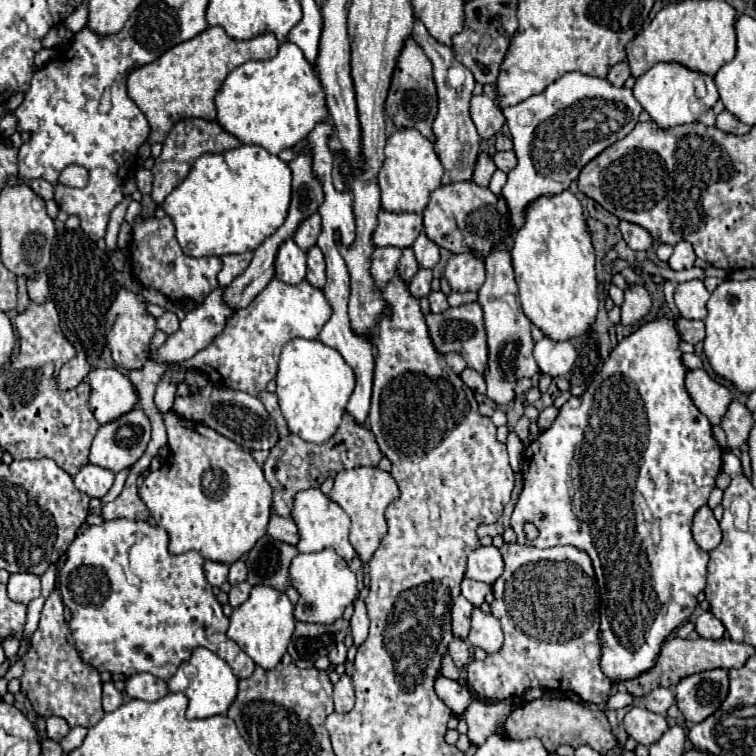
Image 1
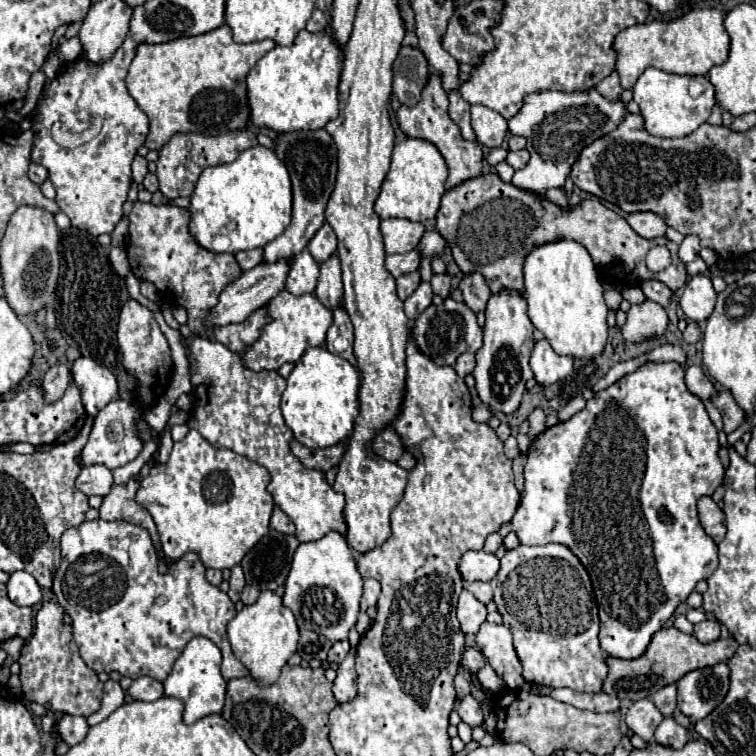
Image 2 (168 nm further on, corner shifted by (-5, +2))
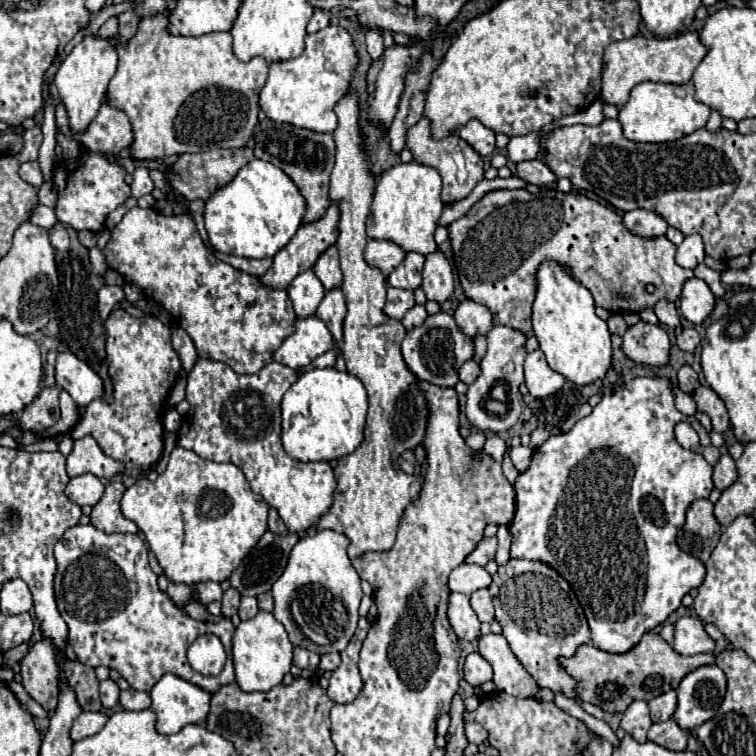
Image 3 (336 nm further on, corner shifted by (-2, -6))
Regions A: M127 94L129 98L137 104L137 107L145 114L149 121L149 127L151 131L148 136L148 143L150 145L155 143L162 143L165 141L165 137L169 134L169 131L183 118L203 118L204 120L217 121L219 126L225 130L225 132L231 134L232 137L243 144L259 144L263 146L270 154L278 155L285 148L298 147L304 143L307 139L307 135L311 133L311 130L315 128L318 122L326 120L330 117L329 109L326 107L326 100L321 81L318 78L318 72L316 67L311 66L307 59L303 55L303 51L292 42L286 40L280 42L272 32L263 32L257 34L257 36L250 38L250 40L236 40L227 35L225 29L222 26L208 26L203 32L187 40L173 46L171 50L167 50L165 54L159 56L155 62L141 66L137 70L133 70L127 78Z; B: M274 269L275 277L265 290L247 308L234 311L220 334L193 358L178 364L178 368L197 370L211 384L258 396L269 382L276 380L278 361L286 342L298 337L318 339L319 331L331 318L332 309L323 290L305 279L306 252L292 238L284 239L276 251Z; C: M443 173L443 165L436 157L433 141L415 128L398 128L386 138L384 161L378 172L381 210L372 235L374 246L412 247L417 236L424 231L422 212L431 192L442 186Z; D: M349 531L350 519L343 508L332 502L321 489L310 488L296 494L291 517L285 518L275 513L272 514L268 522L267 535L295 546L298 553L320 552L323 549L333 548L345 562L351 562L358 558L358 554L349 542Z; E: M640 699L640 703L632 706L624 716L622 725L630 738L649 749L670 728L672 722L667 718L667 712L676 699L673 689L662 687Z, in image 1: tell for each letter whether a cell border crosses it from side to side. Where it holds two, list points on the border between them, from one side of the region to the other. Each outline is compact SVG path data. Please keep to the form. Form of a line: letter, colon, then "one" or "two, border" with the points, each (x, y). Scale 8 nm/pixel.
A: two, border (281, 42), (274, 57), (246, 61), (235, 67), (222, 80), (213, 99), (216, 120)
B: two, border (273, 277), (293, 284), (304, 279)
C: two, border (381, 209), (395, 212), (419, 211), (421, 213)
D: two, border (289, 517), (292, 519), (298, 532), (299, 538), (296, 547)
E: two, border (638, 704), (656, 713), (661, 713), (666, 717)

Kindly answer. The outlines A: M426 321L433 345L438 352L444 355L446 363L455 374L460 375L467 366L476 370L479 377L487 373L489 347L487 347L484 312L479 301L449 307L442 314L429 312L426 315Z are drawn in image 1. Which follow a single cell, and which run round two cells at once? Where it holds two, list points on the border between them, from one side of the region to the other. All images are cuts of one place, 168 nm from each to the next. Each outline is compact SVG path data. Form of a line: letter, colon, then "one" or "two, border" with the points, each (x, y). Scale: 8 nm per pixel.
A: two, border (444, 355), (448, 351), (454, 350), (467, 365)

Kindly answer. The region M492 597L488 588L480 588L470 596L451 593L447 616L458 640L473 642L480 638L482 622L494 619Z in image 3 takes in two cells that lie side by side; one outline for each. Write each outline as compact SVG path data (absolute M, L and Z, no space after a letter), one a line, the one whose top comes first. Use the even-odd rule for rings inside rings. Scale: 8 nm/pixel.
M480 588L470 595L471 608L477 614L480 622L491 623L494 619L494 602L492 602L493 594L488 588Z
M451 593L447 616L458 640L473 642L480 638L482 623L471 608L470 596Z

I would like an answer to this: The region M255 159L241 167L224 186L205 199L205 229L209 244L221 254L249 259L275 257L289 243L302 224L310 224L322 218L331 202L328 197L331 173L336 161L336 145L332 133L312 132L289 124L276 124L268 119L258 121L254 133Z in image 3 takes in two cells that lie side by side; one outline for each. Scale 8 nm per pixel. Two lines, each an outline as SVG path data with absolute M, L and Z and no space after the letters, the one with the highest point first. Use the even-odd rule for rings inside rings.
M268 119L258 121L254 133L255 159L271 162L281 168L297 186L305 199L306 209L302 224L310 224L322 218L331 202L328 197L331 173L336 161L336 145L332 133L312 132L289 124L276 124Z
M254 159L224 186L205 199L205 229L209 244L221 254L249 259L275 257L302 226L306 202L293 180L271 162Z

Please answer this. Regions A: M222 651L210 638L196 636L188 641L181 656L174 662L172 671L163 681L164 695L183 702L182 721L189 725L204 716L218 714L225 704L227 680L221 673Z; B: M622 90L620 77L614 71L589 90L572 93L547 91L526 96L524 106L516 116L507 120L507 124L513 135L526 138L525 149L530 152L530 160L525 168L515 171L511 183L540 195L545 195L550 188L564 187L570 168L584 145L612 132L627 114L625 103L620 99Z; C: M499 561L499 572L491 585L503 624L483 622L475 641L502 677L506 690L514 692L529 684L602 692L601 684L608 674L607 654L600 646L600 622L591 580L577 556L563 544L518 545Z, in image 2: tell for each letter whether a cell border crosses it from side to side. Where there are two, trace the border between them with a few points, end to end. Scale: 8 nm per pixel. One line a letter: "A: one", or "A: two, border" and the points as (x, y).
A: one
B: two, border (595, 88), (607, 99), (620, 101)
C: two, border (503, 624), (508, 627), (511, 633), (512, 644), (522, 667), (523, 678), (528, 683)

